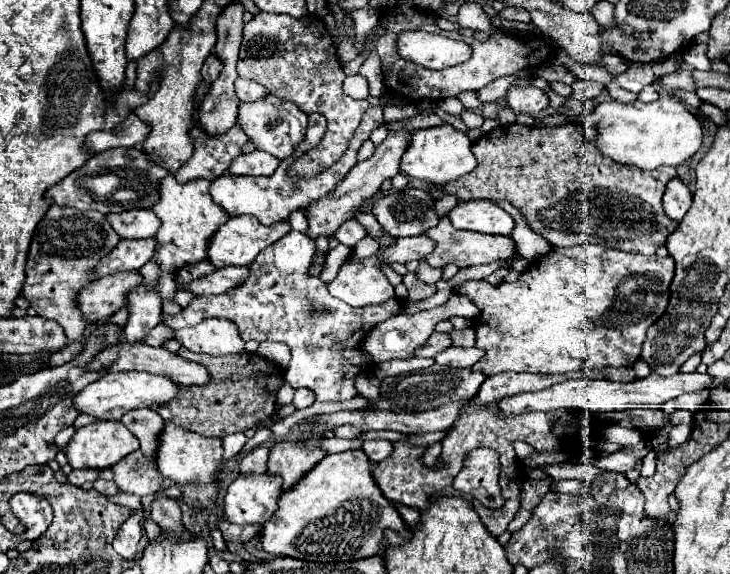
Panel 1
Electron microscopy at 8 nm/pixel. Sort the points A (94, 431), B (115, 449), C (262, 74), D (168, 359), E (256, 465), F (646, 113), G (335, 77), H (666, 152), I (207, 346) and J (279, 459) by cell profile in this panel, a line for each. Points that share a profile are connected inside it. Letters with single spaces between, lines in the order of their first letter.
A B
C G
D
E
F H
I
J

